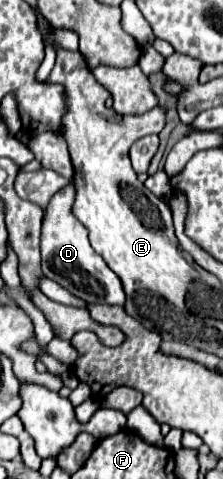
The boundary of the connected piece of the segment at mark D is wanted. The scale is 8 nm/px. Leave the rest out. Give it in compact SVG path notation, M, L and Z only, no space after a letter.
M70 183L62 187L62 191L58 191L48 203L48 209L42 221L42 239L40 239L42 271L48 279L60 283L64 289L86 299L88 303L124 307L126 295L124 295L122 281L118 279L118 275L110 271L110 267L106 267L104 259L92 251L86 227L70 211L74 199L76 199L76 191L74 191L74 185Z

